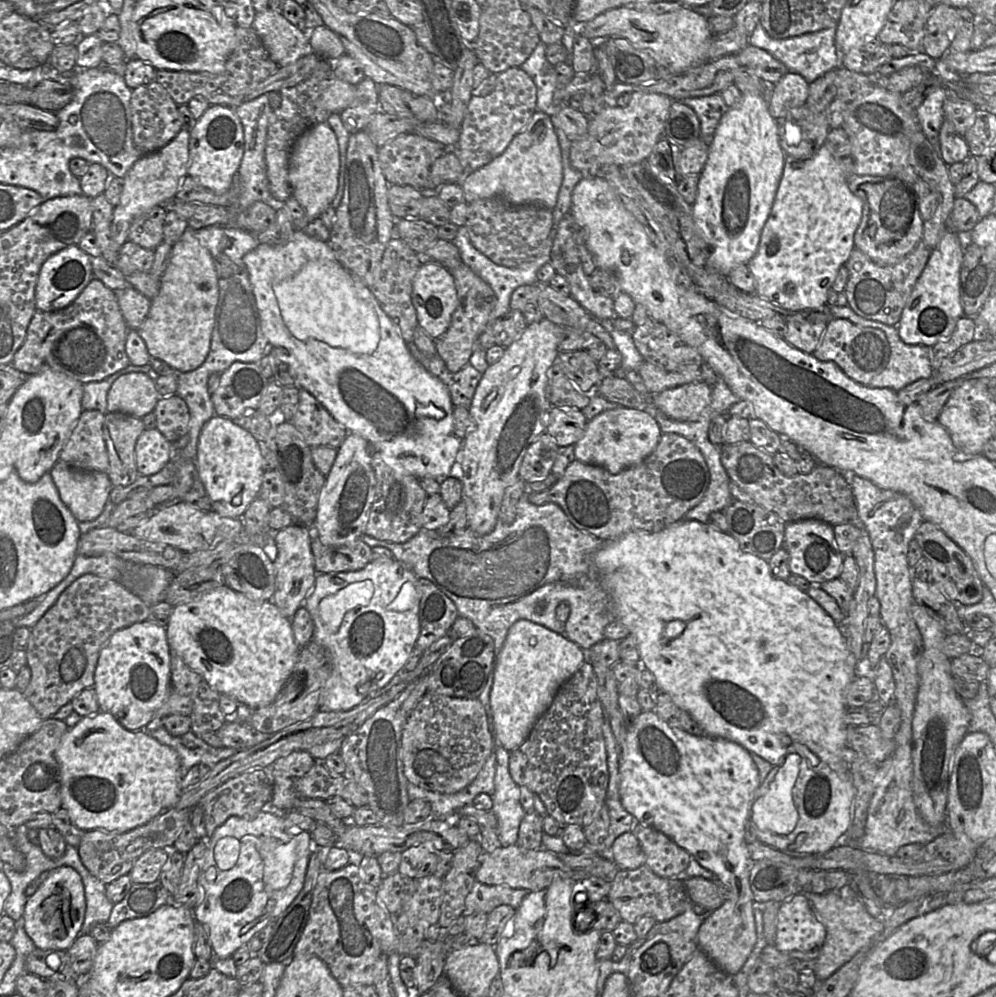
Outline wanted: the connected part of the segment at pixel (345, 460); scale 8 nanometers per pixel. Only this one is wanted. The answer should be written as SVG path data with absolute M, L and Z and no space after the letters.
M348 433L326 476L320 494L313 531L325 546L340 547L364 535L369 511L375 498L375 475L371 465L374 449L361 436Z

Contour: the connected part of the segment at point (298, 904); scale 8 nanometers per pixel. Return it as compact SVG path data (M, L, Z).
M313 851L309 857L302 890L277 918L268 938L262 940L257 957L264 964L283 962L288 965L292 962L291 956L308 921L313 889L322 868L318 853Z

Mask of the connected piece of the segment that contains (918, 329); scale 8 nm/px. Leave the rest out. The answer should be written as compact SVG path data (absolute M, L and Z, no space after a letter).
M947 229L939 244L931 251L927 264L901 313L897 329L903 342L932 347L937 342L947 339L953 332L957 320L965 316L960 299L963 254L958 233Z

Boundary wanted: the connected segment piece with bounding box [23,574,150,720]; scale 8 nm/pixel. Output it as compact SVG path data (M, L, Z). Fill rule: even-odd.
M84 574L73 581L31 628L28 643L24 648L27 653L27 666L31 669L31 680L23 694L40 717L43 720L53 717L82 690L94 687L94 673L102 647L115 631L148 620L149 612L150 606L118 581L94 574Z

